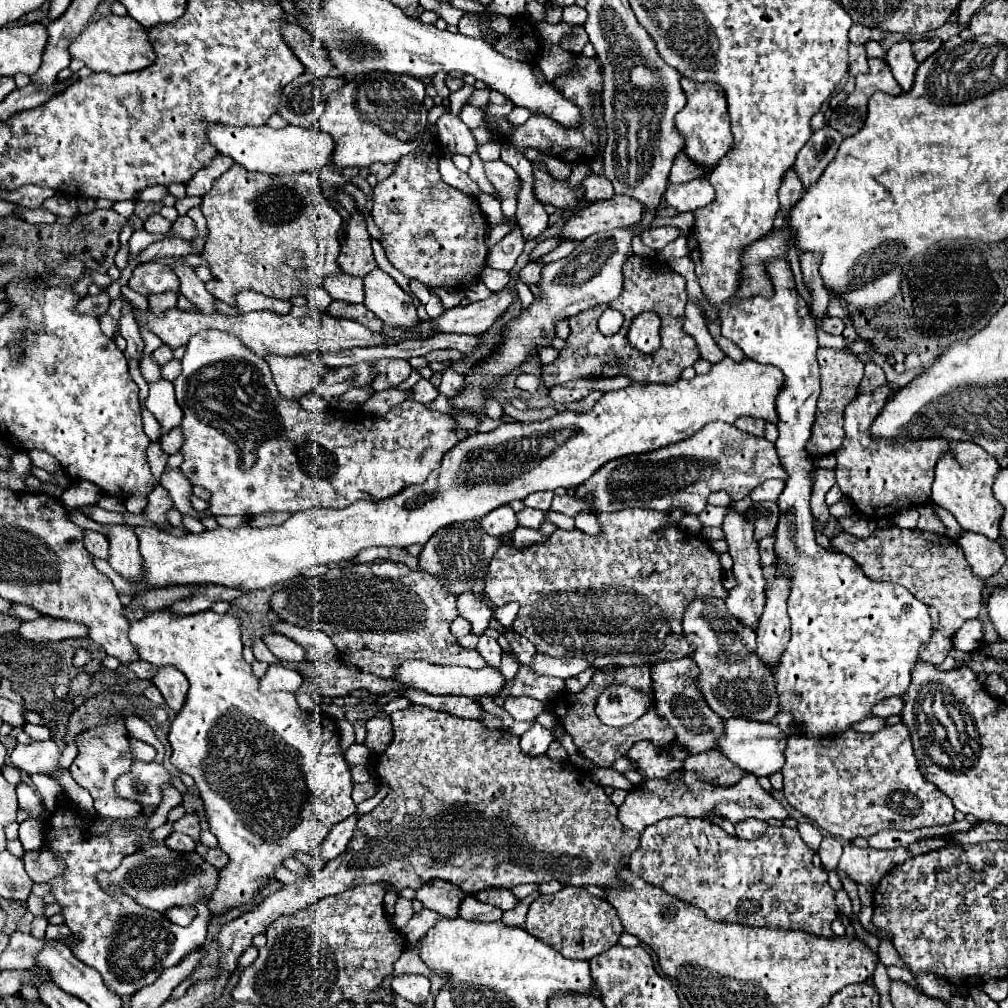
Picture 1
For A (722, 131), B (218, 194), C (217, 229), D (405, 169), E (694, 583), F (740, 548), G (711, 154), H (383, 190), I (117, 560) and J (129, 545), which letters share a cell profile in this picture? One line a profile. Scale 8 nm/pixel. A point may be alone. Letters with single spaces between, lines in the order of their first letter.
A G
B C
D H
E
F
I J

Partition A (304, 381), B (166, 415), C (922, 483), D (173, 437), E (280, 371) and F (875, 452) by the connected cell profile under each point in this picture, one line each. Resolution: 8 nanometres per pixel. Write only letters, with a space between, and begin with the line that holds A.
A E
B
C F
D

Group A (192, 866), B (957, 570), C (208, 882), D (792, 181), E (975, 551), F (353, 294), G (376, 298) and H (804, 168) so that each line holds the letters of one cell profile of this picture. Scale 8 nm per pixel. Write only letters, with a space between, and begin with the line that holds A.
A C
B
D
E
F
G
H

